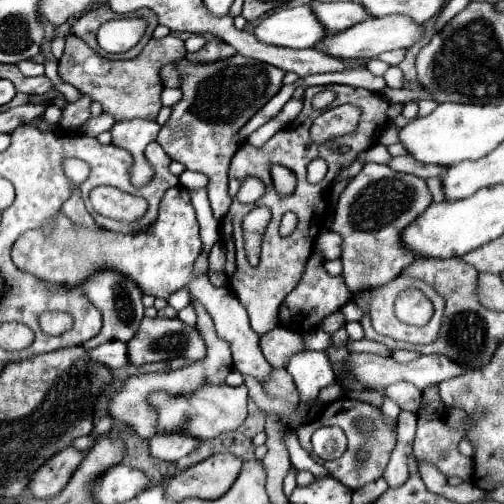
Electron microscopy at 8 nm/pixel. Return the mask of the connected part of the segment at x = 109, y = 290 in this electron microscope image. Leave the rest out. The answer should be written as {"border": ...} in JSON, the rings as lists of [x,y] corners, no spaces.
{"border":[[[109,270],[99,272],[93,278],[89,278],[83,284],[83,290],[87,292],[87,298],[91,300],[91,304],[95,304],[101,310],[101,314],[103,314],[103,328],[101,328],[101,332],[95,338],[85,340],[79,346],[89,350],[89,348],[97,348],[99,344],[111,342],[111,340],[129,342],[135,336],[135,332],[139,330],[139,324],[141,324],[141,318],[143,318],[143,304],[141,304],[141,296],[143,294],[141,294],[141,290],[131,280],[123,278],[117,272],[109,272]]]}

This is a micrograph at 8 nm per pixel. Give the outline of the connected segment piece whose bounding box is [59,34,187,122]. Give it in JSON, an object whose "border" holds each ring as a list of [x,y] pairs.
{"border":[[[75,34],[67,36],[65,52],[59,60],[59,78],[67,84],[73,84],[81,94],[91,96],[95,102],[103,106],[103,112],[111,114],[117,122],[131,118],[155,120],[161,110],[161,90],[163,82],[159,78],[159,70],[171,60],[183,58],[187,54],[183,40],[175,36],[151,38],[143,52],[133,60],[107,60],[93,52],[81,38]]]}

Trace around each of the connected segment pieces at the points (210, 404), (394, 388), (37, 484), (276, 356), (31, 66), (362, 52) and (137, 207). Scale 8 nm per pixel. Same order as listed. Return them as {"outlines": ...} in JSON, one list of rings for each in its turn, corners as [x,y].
{"outlines":[[[[201,384],[195,392],[183,394],[167,394],[163,390],[149,394],[149,404],[157,410],[157,434],[159,432],[187,432],[187,436],[195,436],[197,440],[211,440],[223,432],[237,430],[243,420],[247,418],[247,386],[241,384],[237,388],[231,388],[227,384]]],[[[407,382],[391,384],[391,388],[387,388],[387,398],[397,402],[397,406],[401,410],[409,410],[409,412],[415,412],[415,414],[419,412],[421,400],[423,400],[419,388],[415,388],[413,384],[407,384]]],[[[65,448],[63,452],[57,452],[53,460],[37,468],[37,472],[31,476],[31,484],[27,484],[27,490],[35,498],[53,498],[57,496],[65,484],[69,482],[71,474],[77,470],[77,466],[83,460],[83,452],[75,448]]],[[[283,326],[267,332],[265,336],[261,336],[261,350],[263,350],[263,356],[267,358],[267,362],[271,366],[285,366],[289,354],[293,352],[299,352],[299,350],[305,350],[303,348],[303,342],[301,342],[301,334],[295,332],[295,330],[287,330]]],[[[30,60],[19,62],[18,67],[25,76],[39,76],[39,74],[43,74],[43,70],[45,70],[44,64],[32,62]]],[[[393,14],[393,16],[383,16],[383,18],[369,18],[363,20],[343,32],[337,34],[327,34],[317,46],[329,56],[335,58],[371,58],[387,50],[397,50],[397,48],[411,48],[421,36],[421,26],[415,24],[411,18]]],[[[111,186],[95,188],[91,192],[91,204],[93,204],[93,210],[99,212],[101,216],[127,220],[127,222],[141,218],[147,210],[147,200]]]]}

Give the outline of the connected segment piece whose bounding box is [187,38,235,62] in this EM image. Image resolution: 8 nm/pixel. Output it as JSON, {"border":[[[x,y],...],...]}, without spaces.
{"border":[[[213,38],[207,40],[207,44],[195,52],[195,54],[187,54],[187,58],[195,60],[195,62],[213,62],[213,60],[221,60],[221,58],[229,58],[235,54],[235,48],[231,48],[227,42]]]}

